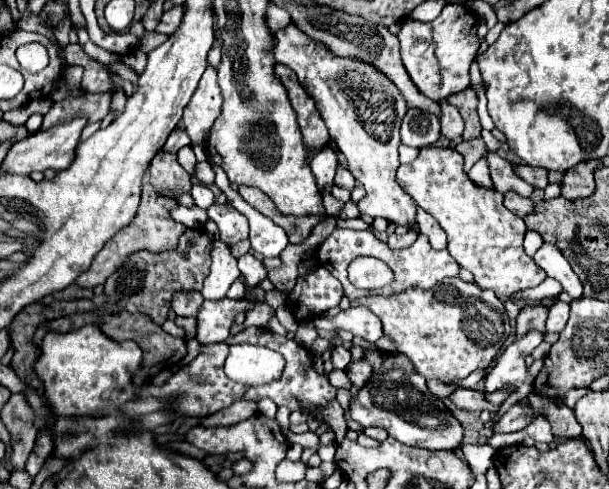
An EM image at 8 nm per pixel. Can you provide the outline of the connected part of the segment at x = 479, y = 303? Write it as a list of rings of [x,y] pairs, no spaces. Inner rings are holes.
[[[458,276],[454,278],[444,278],[438,282],[438,286],[430,290],[406,290],[402,294],[394,296],[368,296],[368,298],[358,298],[352,302],[352,306],[366,306],[370,308],[384,324],[384,334],[390,336],[398,352],[406,354],[414,366],[416,372],[422,374],[426,380],[438,380],[438,382],[452,382],[456,378],[466,378],[474,370],[486,370],[494,364],[498,358],[498,352],[504,344],[504,340],[510,336],[510,320],[504,310],[502,300],[490,292],[482,290],[476,282],[464,282]]]

